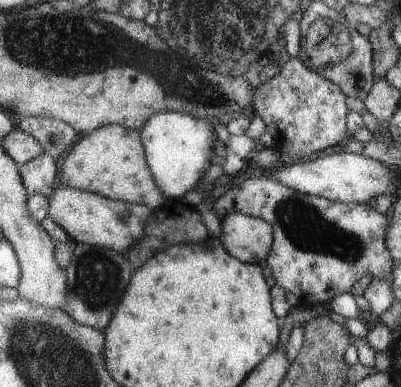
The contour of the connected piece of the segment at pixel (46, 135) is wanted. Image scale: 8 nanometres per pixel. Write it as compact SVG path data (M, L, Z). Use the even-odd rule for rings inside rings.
M21 116L18 128L34 136L43 146L43 154L51 155L55 160L65 158L79 140L79 133L73 126L47 118L47 116Z

